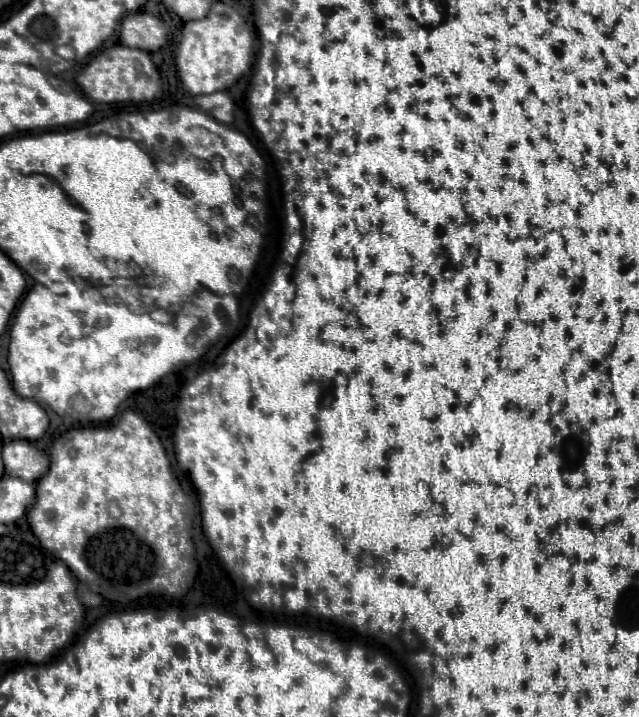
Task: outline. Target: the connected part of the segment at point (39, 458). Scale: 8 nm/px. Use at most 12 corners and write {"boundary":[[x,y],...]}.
{"boundary":[[8,440],[2,460],[8,476],[36,482],[48,456],[28,440]]}

